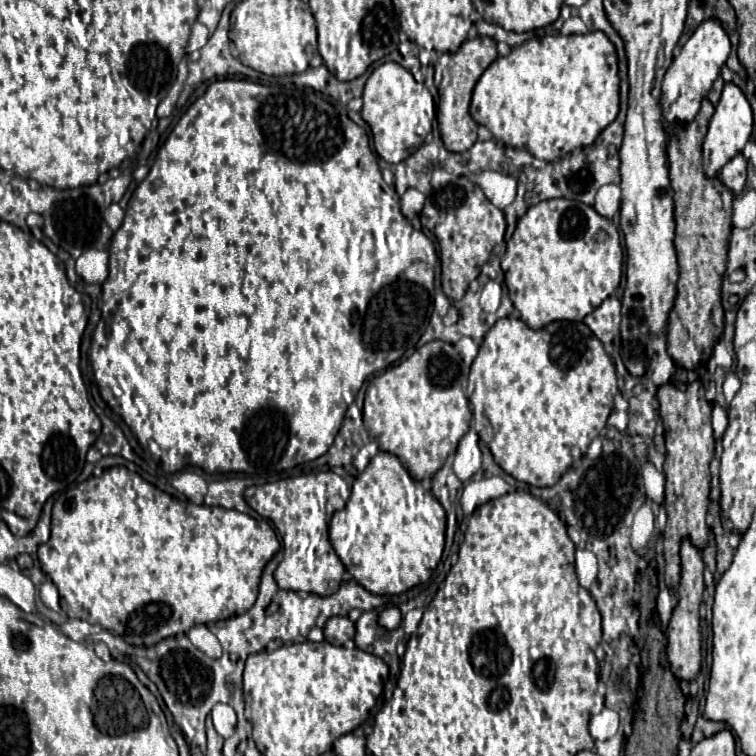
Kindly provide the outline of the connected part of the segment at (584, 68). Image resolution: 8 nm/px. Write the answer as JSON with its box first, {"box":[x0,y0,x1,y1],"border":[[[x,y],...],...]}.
{"box":[470,32,620,160],"border":[[[604,32],[588,34],[552,34],[544,38],[532,38],[512,48],[508,56],[496,58],[474,86],[470,116],[492,130],[492,136],[506,148],[528,150],[540,160],[558,160],[574,148],[590,146],[598,134],[614,122],[620,110],[620,76],[616,74],[616,52],[614,44]]]}

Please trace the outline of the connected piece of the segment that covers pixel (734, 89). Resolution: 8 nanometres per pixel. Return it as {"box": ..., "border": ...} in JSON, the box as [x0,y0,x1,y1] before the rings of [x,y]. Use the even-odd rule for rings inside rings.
{"box":[702,84,752,178],"border":[[[726,84],[722,90],[722,98],[716,106],[716,112],[710,120],[708,126],[708,134],[704,140],[704,150],[702,150],[702,158],[704,158],[704,172],[708,178],[716,178],[722,170],[722,166],[732,160],[736,154],[740,154],[746,146],[746,142],[750,140],[752,134],[752,110],[748,100],[744,98],[744,94],[740,92],[738,86],[734,84]]]}

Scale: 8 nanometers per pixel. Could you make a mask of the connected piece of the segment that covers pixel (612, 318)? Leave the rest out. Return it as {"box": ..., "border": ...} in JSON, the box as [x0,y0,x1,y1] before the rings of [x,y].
{"box":[584,296,620,342],"border":[[[616,296],[606,298],[594,312],[584,318],[584,322],[600,342],[612,342],[620,326],[620,300]]]}

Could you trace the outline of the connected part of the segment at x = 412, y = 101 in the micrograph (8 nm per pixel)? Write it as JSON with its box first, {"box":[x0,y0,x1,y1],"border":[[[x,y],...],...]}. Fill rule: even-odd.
{"box":[360,62,436,164],"border":[[[384,62],[372,70],[364,84],[362,100],[364,106],[360,116],[372,130],[372,140],[378,156],[388,164],[398,164],[414,154],[424,144],[426,134],[432,130],[432,120],[436,116],[434,98],[428,88],[418,84],[414,76],[398,62]]]}

